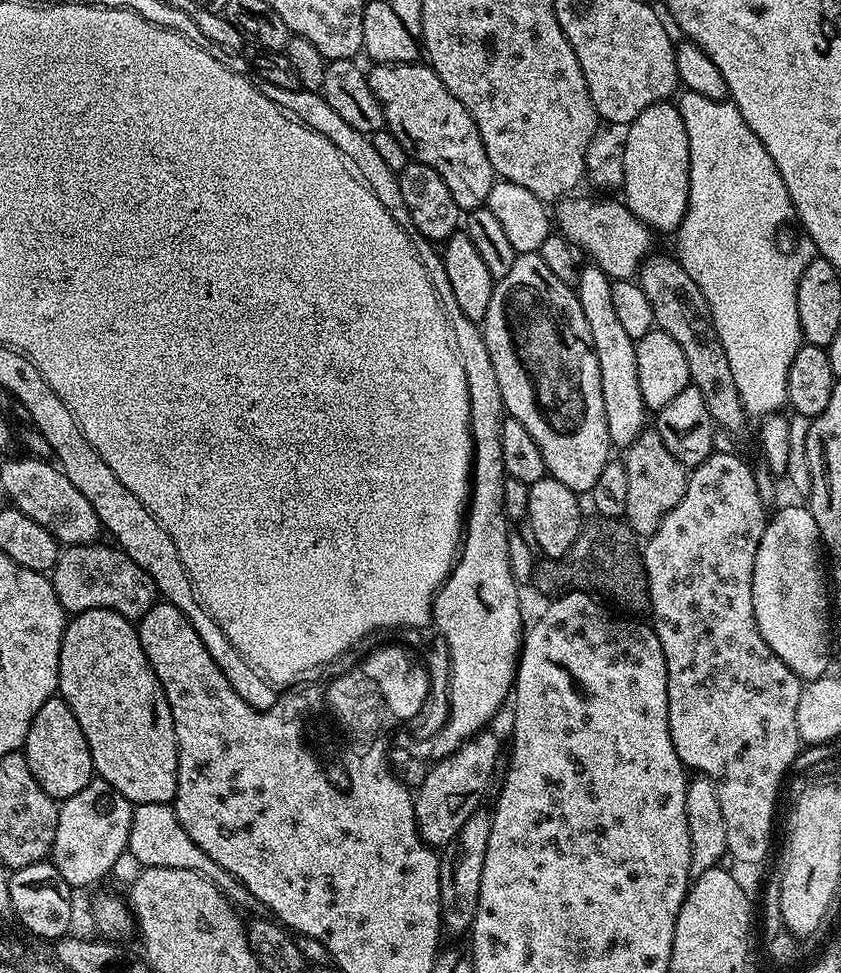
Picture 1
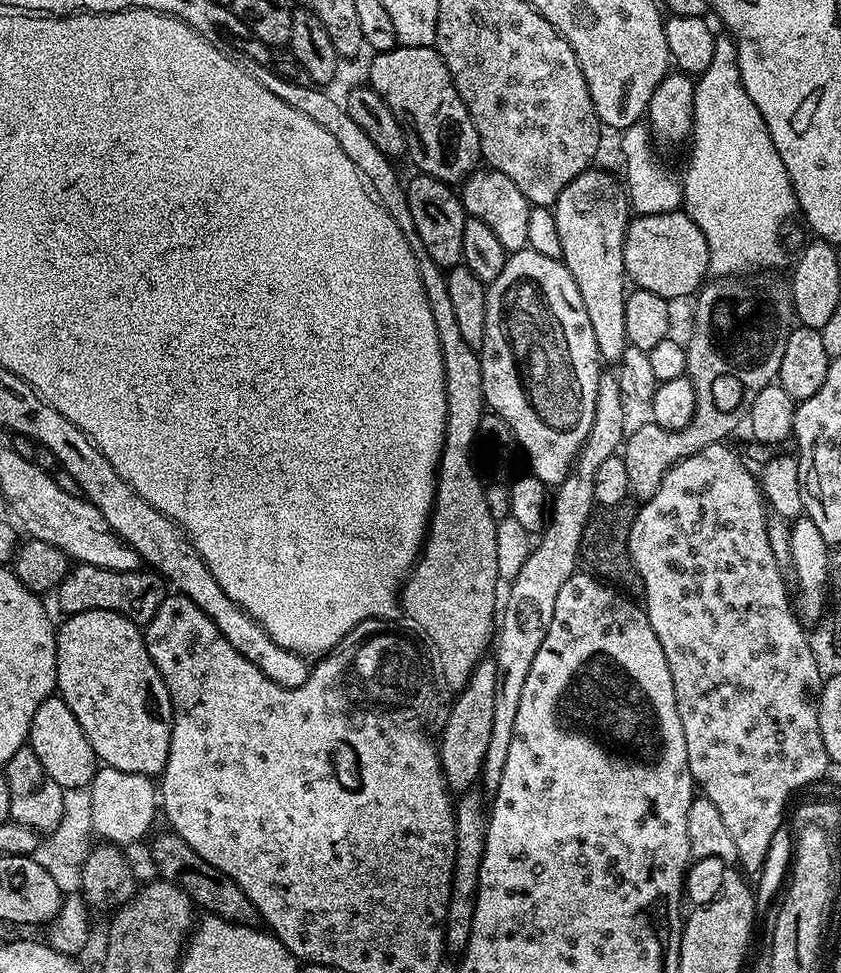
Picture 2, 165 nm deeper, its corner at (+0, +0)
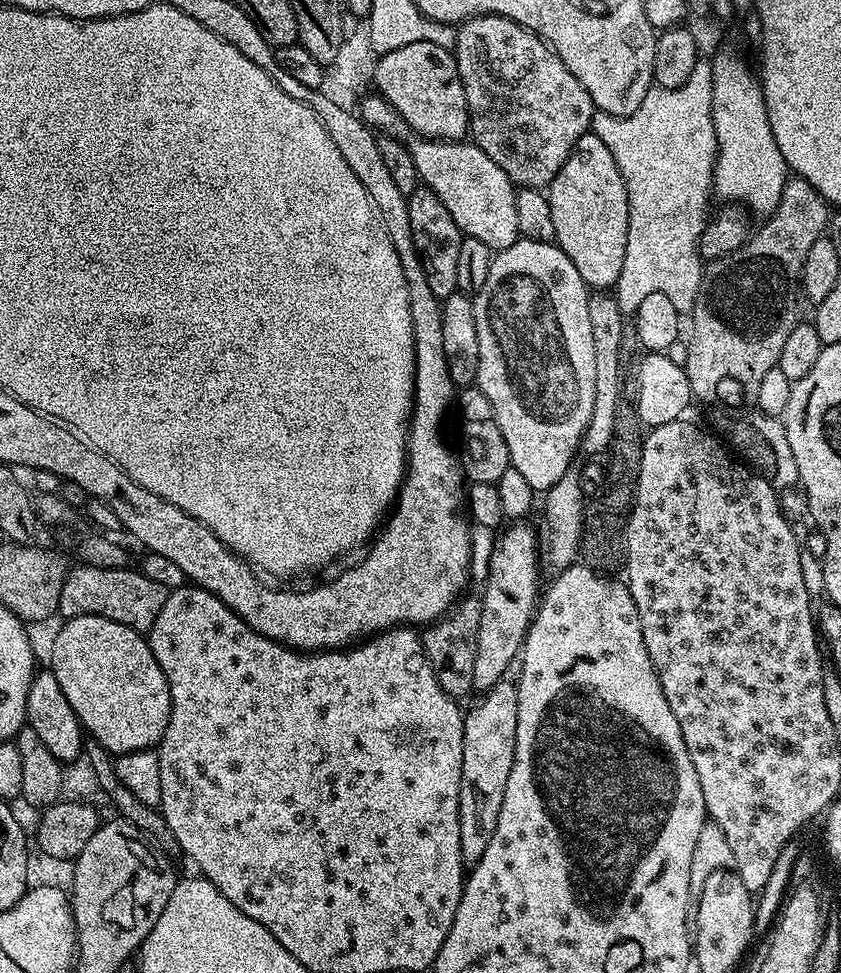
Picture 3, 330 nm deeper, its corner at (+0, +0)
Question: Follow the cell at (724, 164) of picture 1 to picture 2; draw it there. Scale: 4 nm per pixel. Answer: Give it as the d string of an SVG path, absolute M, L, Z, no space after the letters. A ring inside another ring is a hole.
M727 34L716 36L714 59L710 66L695 81L694 118L692 119L692 157L688 169L682 172L682 208L696 223L698 230L706 234L706 246L710 250L709 273L713 277L738 276L753 270L780 270L784 264L784 248L780 245L780 227L793 215L797 215L796 195L774 150L774 138L758 114L758 106L746 94L742 86L742 74L738 70L738 50L732 37Z

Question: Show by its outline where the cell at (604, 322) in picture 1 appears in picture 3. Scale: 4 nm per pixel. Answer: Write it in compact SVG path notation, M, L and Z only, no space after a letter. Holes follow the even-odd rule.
M591 130L585 132L575 150L569 154L562 170L558 170L548 185L546 195L550 202L550 218L554 218L554 242L564 251L566 258L574 262L574 270L582 274L582 282L592 290L615 289L622 274L622 262L626 262L628 195L618 170L618 162L614 162L614 154L610 154L606 142L602 142L602 138L595 136Z

